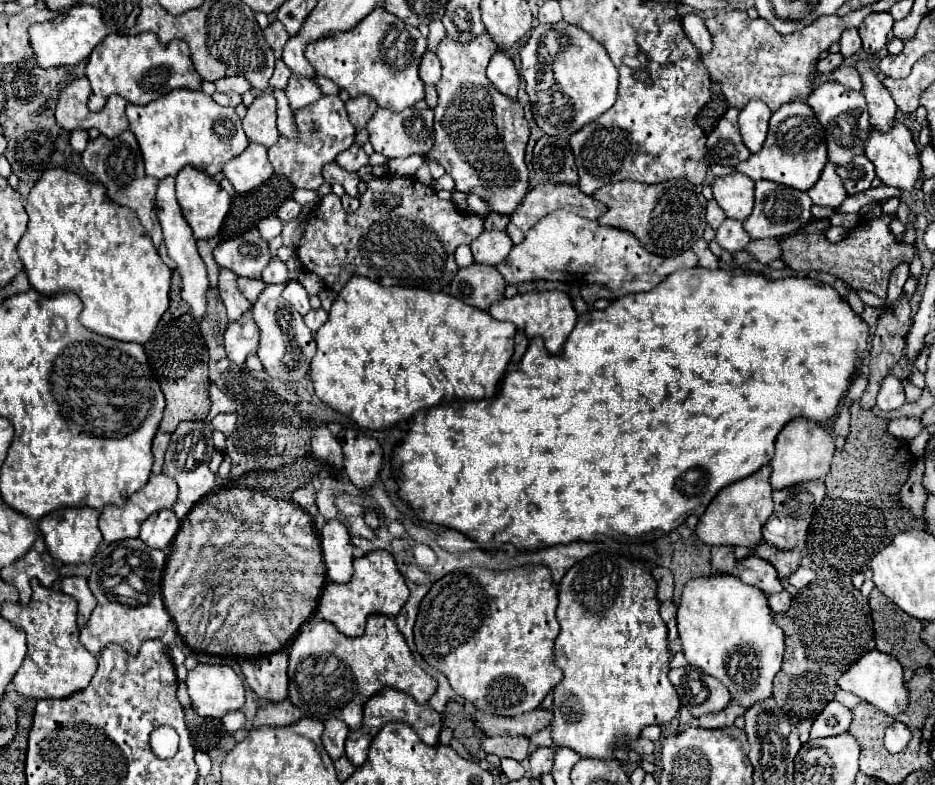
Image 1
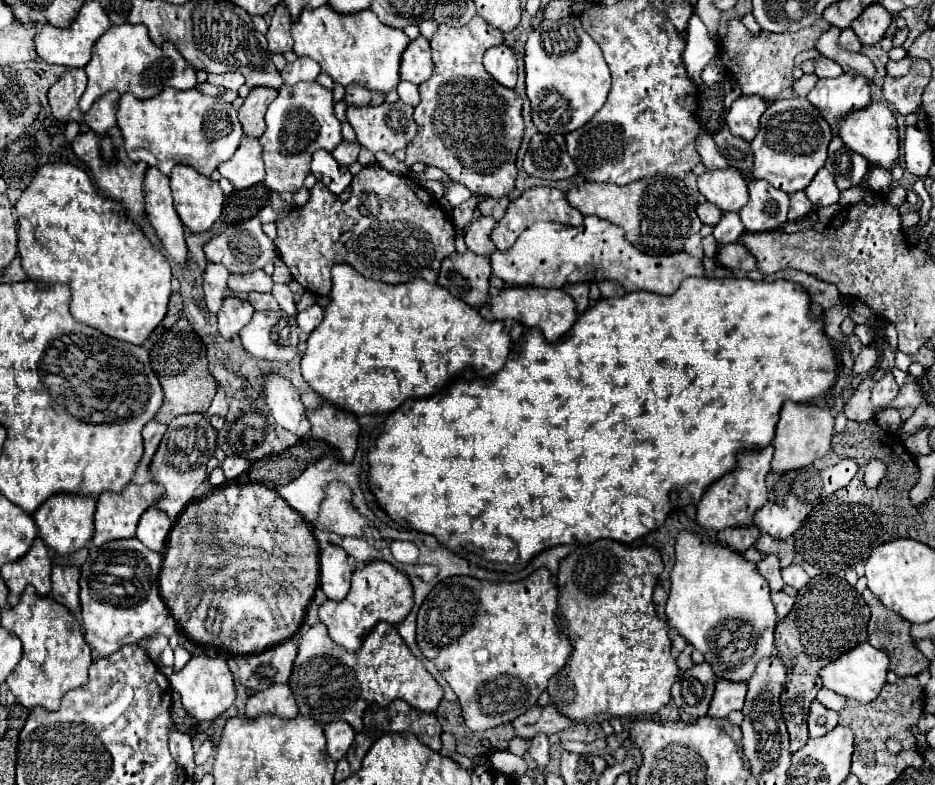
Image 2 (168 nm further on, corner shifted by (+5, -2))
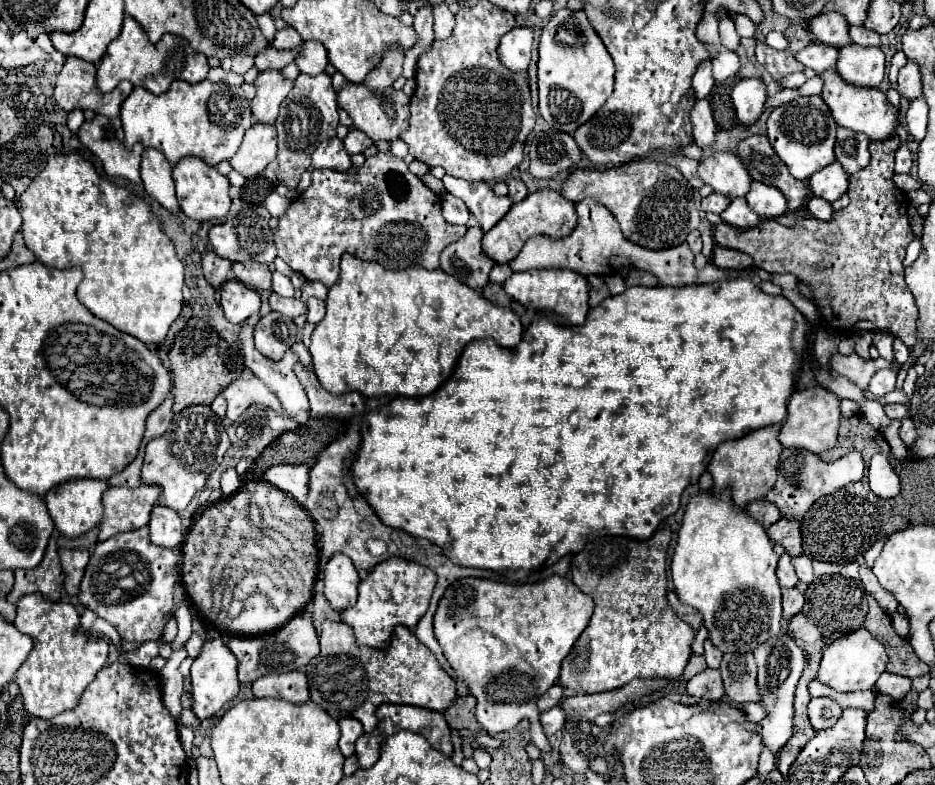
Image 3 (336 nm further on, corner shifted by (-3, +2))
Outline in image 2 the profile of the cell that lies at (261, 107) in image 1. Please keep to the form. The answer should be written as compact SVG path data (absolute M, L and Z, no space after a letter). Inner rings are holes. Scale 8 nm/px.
M254 88L248 98L244 100L242 108L238 110L238 120L244 128L244 134L250 138L262 138L264 130L266 130L266 108L270 106L270 102L278 96L276 90L272 88Z

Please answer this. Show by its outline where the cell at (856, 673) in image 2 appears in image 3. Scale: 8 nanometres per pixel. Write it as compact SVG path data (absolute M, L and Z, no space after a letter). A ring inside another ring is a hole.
M860 628L854 634L840 636L838 640L834 640L822 650L822 662L816 678L836 692L870 690L874 688L880 674L884 672L886 664L888 664L888 654L882 642L874 634L870 634L866 628Z

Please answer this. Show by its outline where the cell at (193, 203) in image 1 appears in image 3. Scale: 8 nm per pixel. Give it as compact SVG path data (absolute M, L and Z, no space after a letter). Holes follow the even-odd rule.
M182 158L174 170L172 170L172 178L176 182L176 196L180 202L180 208L186 216L196 218L200 222L204 220L222 220L226 218L228 210L230 210L230 196L228 196L228 188L230 182L226 176L222 176L214 166L208 166L204 160L194 158Z

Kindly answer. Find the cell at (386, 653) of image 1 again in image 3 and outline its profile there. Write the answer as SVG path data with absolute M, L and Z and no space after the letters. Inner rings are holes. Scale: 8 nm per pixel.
M324 622L320 656L306 666L306 674L312 702L322 706L336 720L344 716L360 720L368 734L378 726L376 708L384 702L444 712L456 698L456 682L438 664L434 654L404 626L394 630L390 648L382 652L370 646L360 646L348 624Z

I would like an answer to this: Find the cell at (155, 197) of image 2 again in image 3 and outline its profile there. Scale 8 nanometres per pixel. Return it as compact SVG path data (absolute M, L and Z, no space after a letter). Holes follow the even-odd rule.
M144 148L142 152L142 164L140 164L140 178L146 188L146 192L156 198L164 208L170 212L178 212L178 200L174 192L174 180L172 180L172 166L162 156L162 152Z

